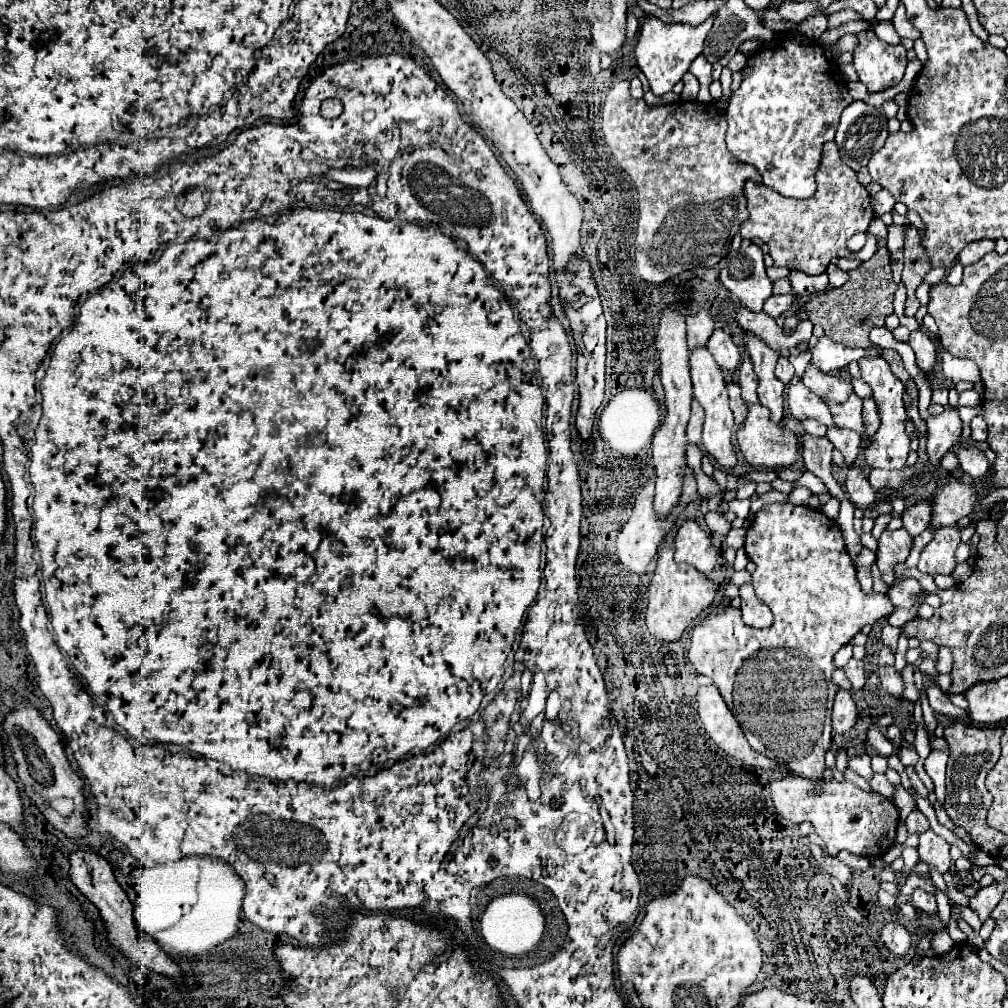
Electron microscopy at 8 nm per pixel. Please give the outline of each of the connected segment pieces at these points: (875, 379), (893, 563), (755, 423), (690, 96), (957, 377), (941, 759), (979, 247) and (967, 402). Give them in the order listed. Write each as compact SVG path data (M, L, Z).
M883 357L877 359L859 359L861 379L873 389L873 397L879 405L881 413L881 427L873 437L873 443L869 449L865 449L865 461L869 467L877 469L903 469L909 455L909 435L905 433L905 403L903 393L905 385L891 373L889 363Z
M885 529L879 537L879 549L877 549L877 567L881 573L881 579L891 587L895 583L895 567L903 563L909 557L913 537L907 533L907 529L889 531Z
M747 405L747 407L749 407L749 413L745 417L745 427L743 431L737 433L737 443L743 453L743 459L753 467L765 467L765 469L791 467L799 459L801 437L789 427L785 427L783 423L775 425L775 421L771 421L763 405Z
M685 73L685 75L683 75L683 83L685 83L685 87L683 87L681 99L683 99L683 101L695 101L695 99L697 99L697 91L699 91L699 81L697 81L697 77L695 77L693 73Z
M933 337L939 349L941 349L941 357L943 357L943 373L947 379L951 381L971 381L971 383L979 383L981 381L981 373L979 367L971 361L971 359L959 359L949 355L943 346L939 343L937 337Z
M931 751L931 755L925 761L925 771L935 783L935 795L937 801L945 801L945 763L947 763L947 751Z
M981 239L981 241L975 241L971 245L967 245L961 253L959 253L959 261L963 265L971 265L971 263L977 263L983 255L991 253L995 249L995 241L991 239Z
M963 391L959 393L959 405L965 405L965 407L975 407L975 405L981 405L981 395L977 391Z

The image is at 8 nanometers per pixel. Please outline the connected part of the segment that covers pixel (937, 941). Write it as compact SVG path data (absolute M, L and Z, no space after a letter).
M937 931L935 937L933 937L933 941L931 941L931 949L933 949L937 955L945 955L953 945L955 945L955 943L953 943L953 939L949 937L947 931Z

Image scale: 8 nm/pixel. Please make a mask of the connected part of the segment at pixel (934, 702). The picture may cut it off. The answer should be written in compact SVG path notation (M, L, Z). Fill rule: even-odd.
M931 685L929 691L927 691L927 699L929 699L929 705L933 707L933 711L937 713L943 713L943 715L949 715L949 717L965 717L967 711L961 709L961 707L955 707L951 701L949 701L949 695L945 695L939 685Z

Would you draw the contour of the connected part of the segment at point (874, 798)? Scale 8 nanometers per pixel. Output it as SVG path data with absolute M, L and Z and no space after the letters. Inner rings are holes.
M783 777L771 783L775 809L791 823L809 821L815 833L823 839L829 855L837 855L841 849L863 857L883 857L895 843L899 811L895 803L881 793L863 791L849 781L835 779L803 779L803 777ZM803 785L803 787L801 787ZM805 789L805 793L803 793Z

